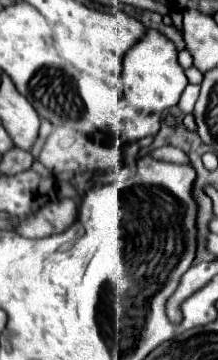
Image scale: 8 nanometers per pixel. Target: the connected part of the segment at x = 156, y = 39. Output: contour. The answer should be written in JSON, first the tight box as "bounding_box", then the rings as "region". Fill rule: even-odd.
{"bounding_box":[123,28,189,112],"region":[[[147,28],[145,38],[125,54],[123,62],[123,84],[125,84],[125,98],[131,106],[143,112],[163,112],[179,102],[183,88],[189,84],[187,76],[177,62],[177,48],[175,44],[163,36],[161,32]]]}

